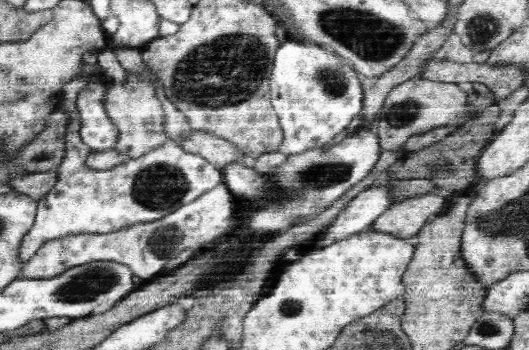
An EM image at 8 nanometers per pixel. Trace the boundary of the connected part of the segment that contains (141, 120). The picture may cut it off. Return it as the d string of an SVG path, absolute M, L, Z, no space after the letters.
M127 72L126 80L122 84L117 84L113 81L108 83L110 84L110 89L109 93L107 93L105 108L107 114L113 119L115 126L122 133L114 149L129 154L130 159L136 159L150 153L156 147L164 145L168 141L168 136L164 125L163 104L159 102L157 90L155 90L153 82L149 80L147 72L142 74Z

